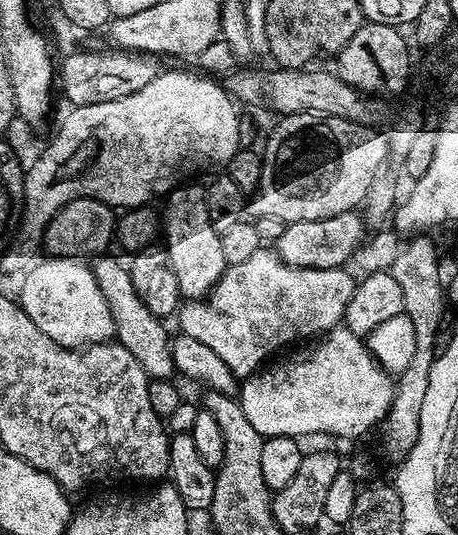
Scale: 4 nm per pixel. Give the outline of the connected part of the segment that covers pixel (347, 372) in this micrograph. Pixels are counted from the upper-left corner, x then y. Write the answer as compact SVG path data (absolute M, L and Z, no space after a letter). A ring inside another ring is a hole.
M338 325L302 347L305 347L302 351L297 351L286 359L278 358L273 361L278 363L270 362L262 366L240 384L239 402L243 413L247 413L247 421L251 421L251 426L259 429L259 433L266 437L342 435L345 439L353 439L356 435L367 434L372 427L373 431L388 412L395 383L389 372L377 364L377 360L369 352L366 340L351 333L351 329Z

